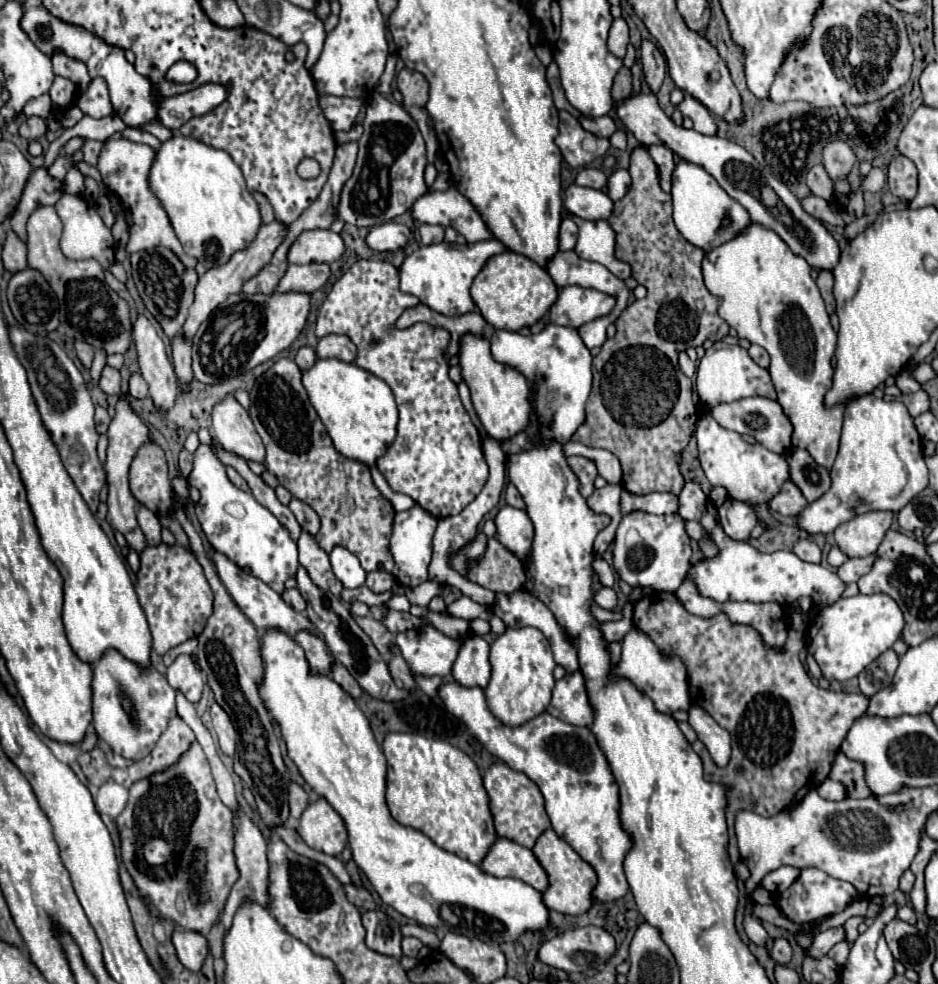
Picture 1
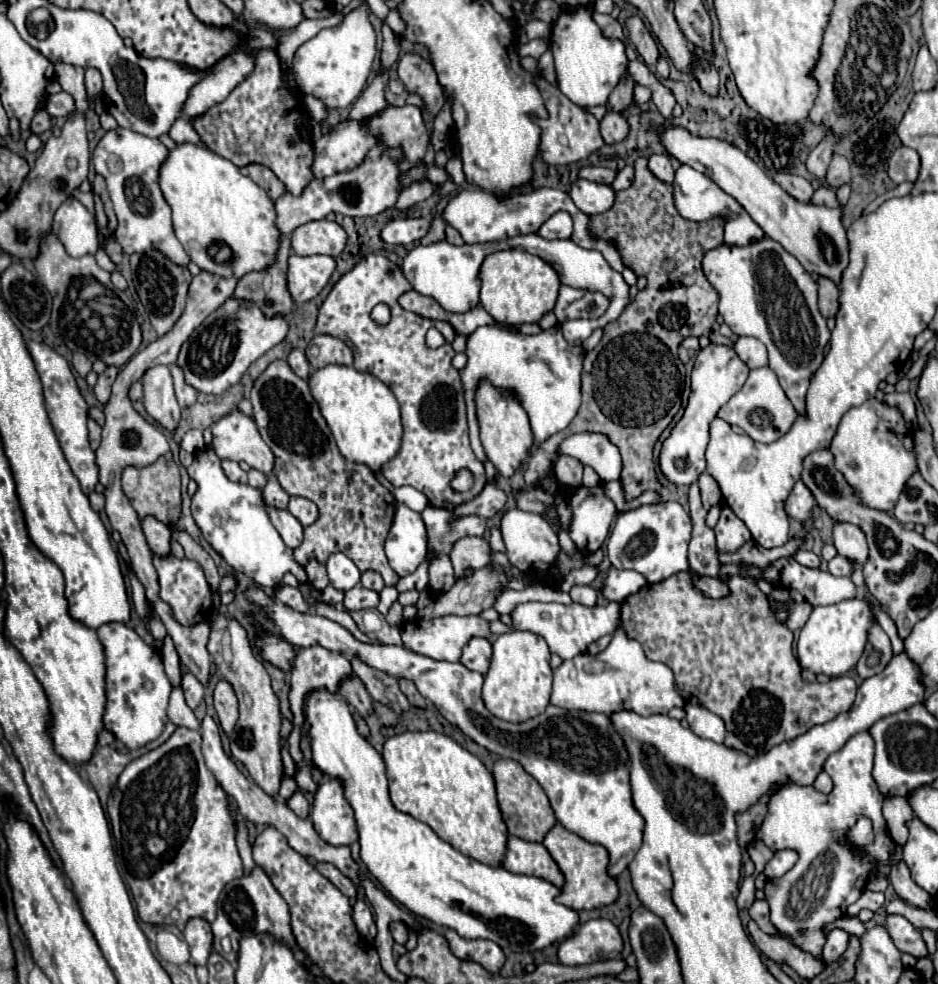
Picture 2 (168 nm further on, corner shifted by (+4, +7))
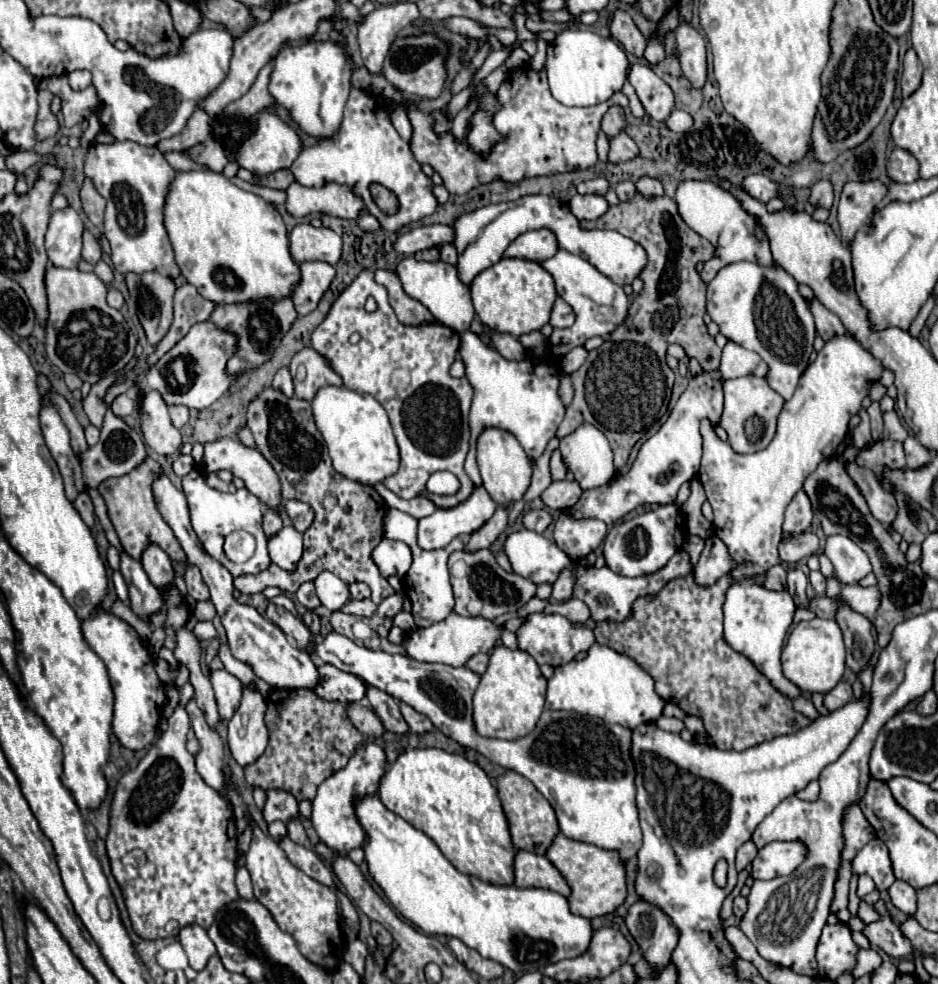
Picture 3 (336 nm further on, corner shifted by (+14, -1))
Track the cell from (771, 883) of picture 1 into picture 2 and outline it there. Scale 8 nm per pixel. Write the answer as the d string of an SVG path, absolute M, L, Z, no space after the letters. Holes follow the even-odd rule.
M783 850L783 852L775 852L775 856L765 864L763 874L773 880L773 878L781 878L783 874L787 874L797 862L797 854L793 850Z

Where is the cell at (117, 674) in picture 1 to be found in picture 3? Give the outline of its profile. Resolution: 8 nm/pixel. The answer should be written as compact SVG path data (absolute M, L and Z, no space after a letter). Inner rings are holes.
M97 608L89 620L81 622L81 632L91 650L105 662L111 678L111 688L115 694L115 718L113 732L125 748L143 750L157 736L159 714L165 704L165 690L155 674L155 660L147 646L139 642L137 632L121 618L103 608Z

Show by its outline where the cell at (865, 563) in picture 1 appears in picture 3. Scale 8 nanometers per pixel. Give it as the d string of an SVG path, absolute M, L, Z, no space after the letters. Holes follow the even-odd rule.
M811 572L809 574L809 582L811 582L811 586L813 586L817 596L825 594L825 576L821 572Z

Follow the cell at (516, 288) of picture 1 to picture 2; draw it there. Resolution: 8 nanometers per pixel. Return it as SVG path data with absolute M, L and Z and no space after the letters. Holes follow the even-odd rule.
M501 250L489 254L479 268L479 280L481 306L495 318L495 322L509 326L539 322L545 312L553 310L561 286L557 272L545 260L519 250Z

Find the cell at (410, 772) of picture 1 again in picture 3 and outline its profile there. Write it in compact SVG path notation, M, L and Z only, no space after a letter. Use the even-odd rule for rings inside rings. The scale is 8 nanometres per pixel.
M437 748L405 750L381 778L379 798L391 812L401 816L417 830L425 832L459 872L477 876L479 880L497 886L513 884L513 856L517 854L517 850L511 842L509 824L501 808L497 788L491 784L489 776L475 762L469 762L465 756L449 754Z

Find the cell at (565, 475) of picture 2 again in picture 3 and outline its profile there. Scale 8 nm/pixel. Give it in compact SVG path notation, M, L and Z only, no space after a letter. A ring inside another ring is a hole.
M559 448L551 452L551 460L549 460L549 466L551 466L551 478L553 480L565 480L565 464L563 464L563 458L561 458L561 452Z

